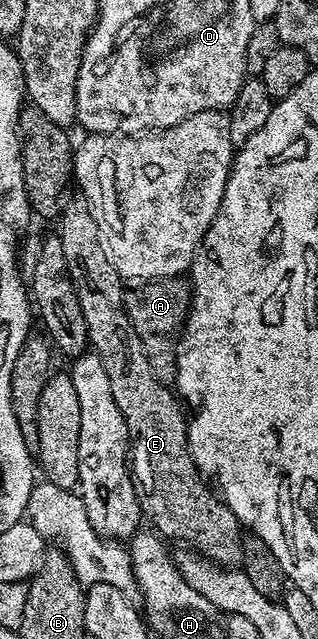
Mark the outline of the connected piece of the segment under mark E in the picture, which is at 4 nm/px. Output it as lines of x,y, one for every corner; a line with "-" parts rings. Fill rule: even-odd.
76,196
72,202
70,199
64,205
57,225
59,225
57,236
61,240
61,252
65,252
65,264
69,268
71,283
77,292
77,301
81,303
81,313
85,316
90,349
101,360
109,376
113,400
117,400
117,408
121,408
121,416
125,416
125,424
131,437
129,447
131,476
135,479
135,491
142,517
146,521
148,518
156,526
152,527
164,539
172,538
175,542
184,542
187,545
184,547
203,555
217,566
231,568
242,563
244,535
241,533
237,516
233,516
233,512
223,502
222,497
213,492
212,487
204,481
195,468
195,461
191,459
187,447
187,418
184,407
176,391
170,385
160,382
155,376
155,368
151,365
147,350
137,336
123,303
124,279
119,277
111,262
111,256
107,253
106,245
97,228
97,220
87,199
82,196

